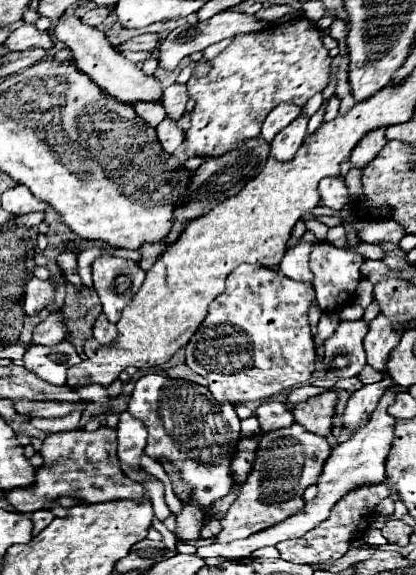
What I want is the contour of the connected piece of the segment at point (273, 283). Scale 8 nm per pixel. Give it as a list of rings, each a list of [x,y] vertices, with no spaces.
[[[240,264],[226,278],[226,290],[214,298],[208,308],[208,316],[204,318],[192,340],[186,344],[186,366],[208,380],[208,390],[220,404],[268,400],[282,390],[308,382],[316,362],[314,340],[308,324],[308,306],[312,302],[312,284],[290,280],[280,270],[270,270],[258,264]]]

